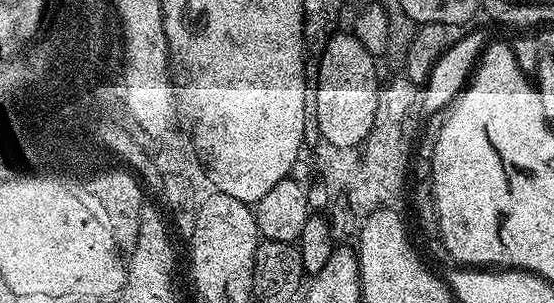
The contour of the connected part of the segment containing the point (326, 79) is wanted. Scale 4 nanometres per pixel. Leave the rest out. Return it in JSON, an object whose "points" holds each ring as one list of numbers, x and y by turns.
{"points":[[338,31,327,43,317,62,317,132,320,140,339,148,356,149,369,138,375,123,375,111,379,81,378,62,367,47,352,40,348,33]]}

